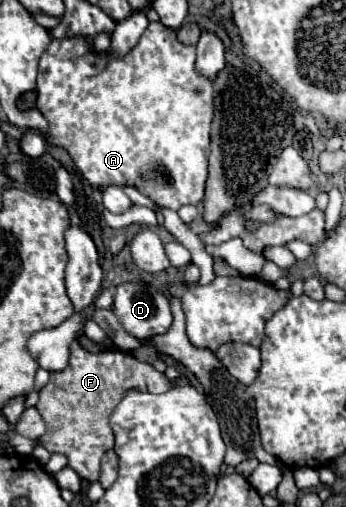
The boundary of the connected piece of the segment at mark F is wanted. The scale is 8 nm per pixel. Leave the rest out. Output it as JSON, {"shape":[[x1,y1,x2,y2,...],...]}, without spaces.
{"shape":[[74,341,70,345,68,367,58,373,50,373,50,381,42,387,40,401,36,403,36,409,46,421,46,433,40,437,40,445,50,453,66,455,68,465,82,479,96,481,102,455,114,447,114,433,108,419,124,393,130,389,166,393,170,387,172,383,164,373,158,373,152,365,138,361,130,353,116,349,90,353]]}

